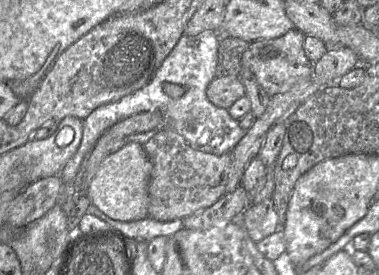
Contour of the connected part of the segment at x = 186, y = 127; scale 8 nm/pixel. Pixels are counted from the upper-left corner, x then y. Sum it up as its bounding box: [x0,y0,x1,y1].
[59,31,246,190]

